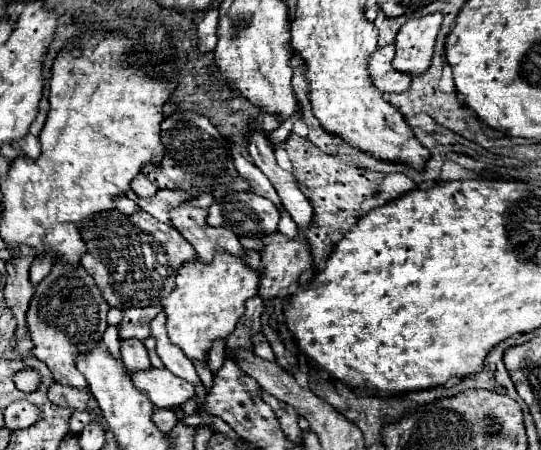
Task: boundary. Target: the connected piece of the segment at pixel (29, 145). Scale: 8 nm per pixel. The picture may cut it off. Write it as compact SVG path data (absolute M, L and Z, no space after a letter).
M28 133L26 137L24 137L24 141L22 141L22 145L20 145L20 149L18 149L18 155L26 155L26 157L38 157L40 155L40 141L38 141L38 137L34 137L32 133Z

